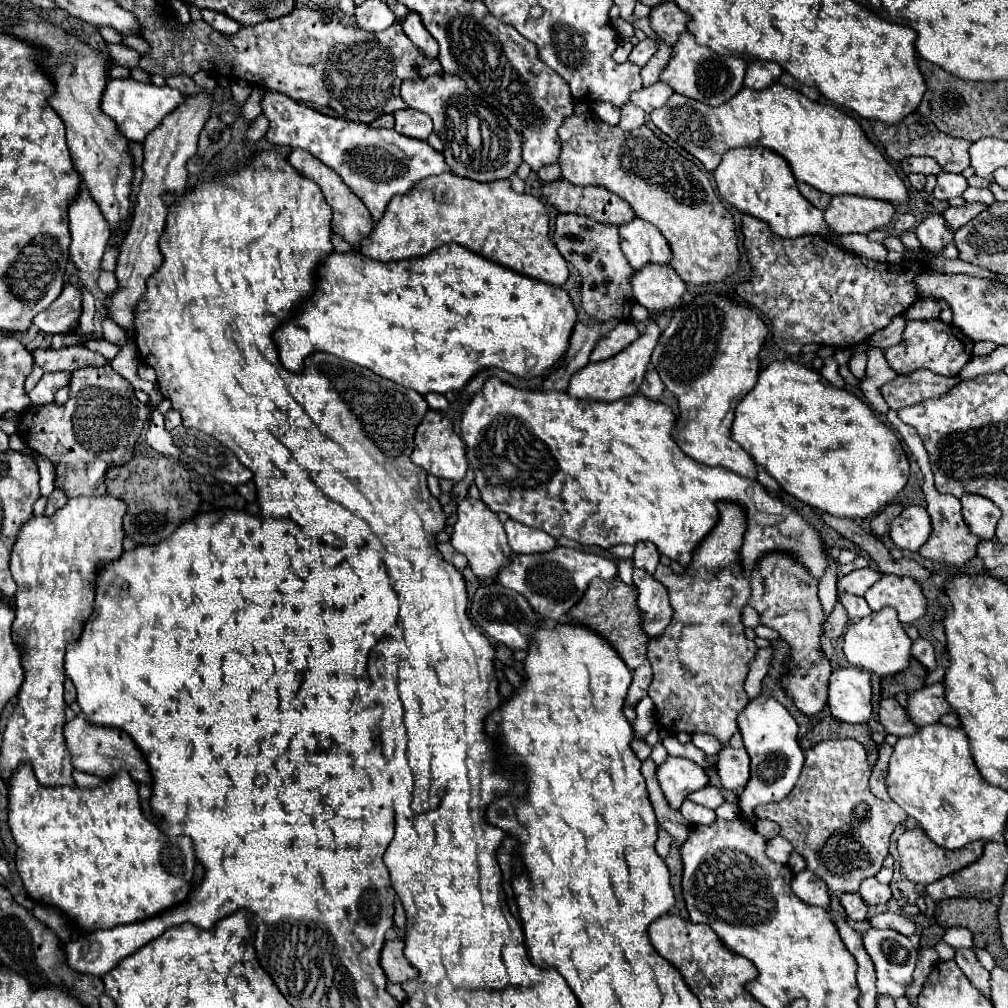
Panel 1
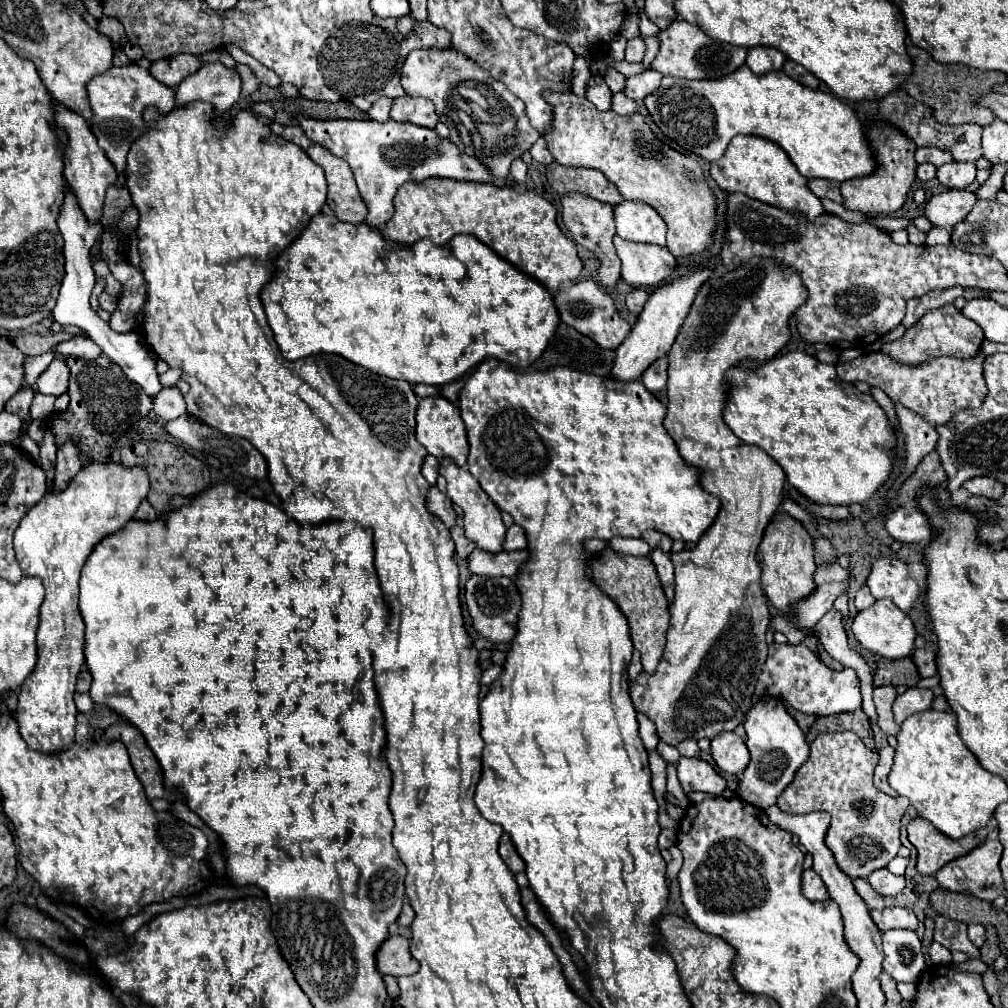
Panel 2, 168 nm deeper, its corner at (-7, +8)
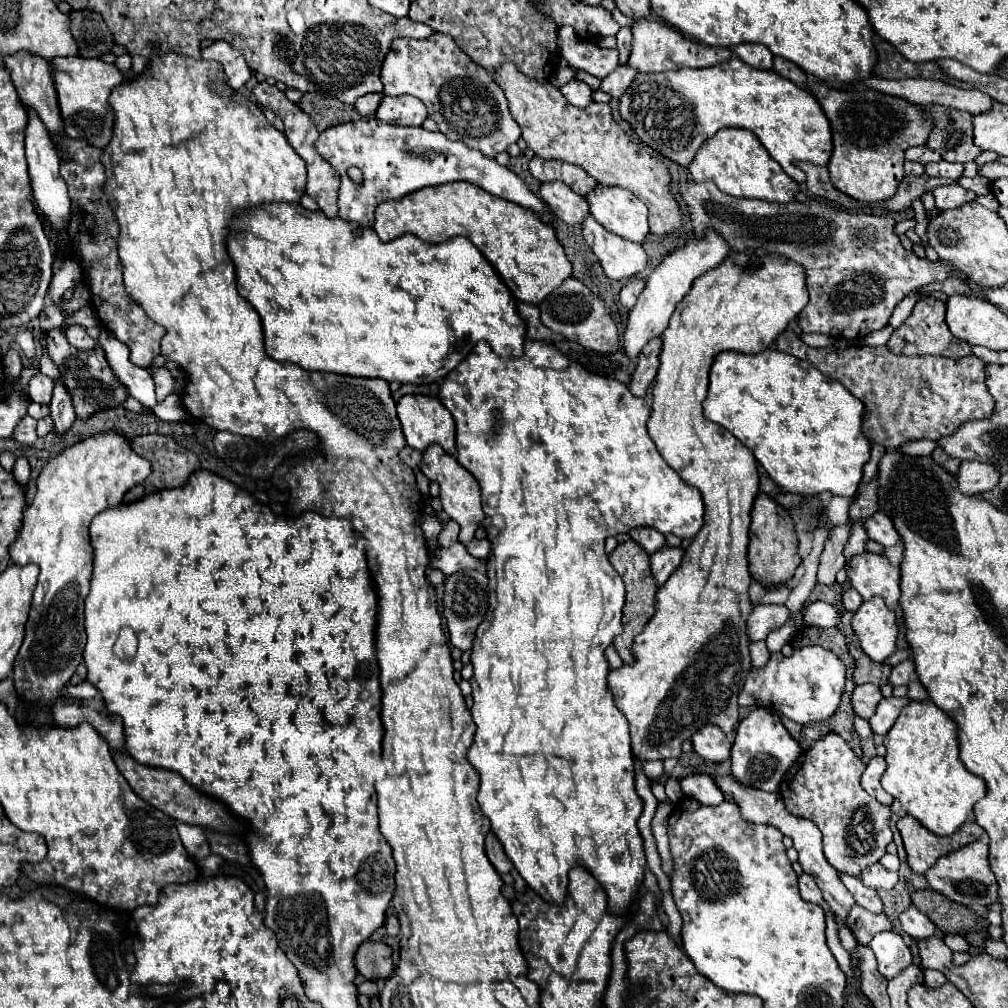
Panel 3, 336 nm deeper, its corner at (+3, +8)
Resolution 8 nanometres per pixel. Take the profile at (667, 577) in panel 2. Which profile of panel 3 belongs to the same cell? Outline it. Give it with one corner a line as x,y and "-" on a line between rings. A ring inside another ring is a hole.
664,546
658,552
650,554
650,570
652,570
652,576
654,576
658,588
678,568
678,564
682,560
682,554
684,554
682,548
670,548
670,546

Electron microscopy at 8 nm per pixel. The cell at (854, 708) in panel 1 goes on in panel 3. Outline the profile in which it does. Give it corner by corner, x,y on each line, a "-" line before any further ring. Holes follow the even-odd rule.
806,646
794,650
790,658
782,656
780,652
774,652
770,654
766,666
752,668
738,696
738,704
770,708
800,724
822,722
838,710
844,686
846,686
846,668
840,662
840,658
822,646

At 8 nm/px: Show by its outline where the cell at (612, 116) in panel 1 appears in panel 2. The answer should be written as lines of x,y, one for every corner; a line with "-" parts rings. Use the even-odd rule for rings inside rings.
592,76
586,84
586,98
598,108
598,110
610,110
612,108
612,92
602,76

